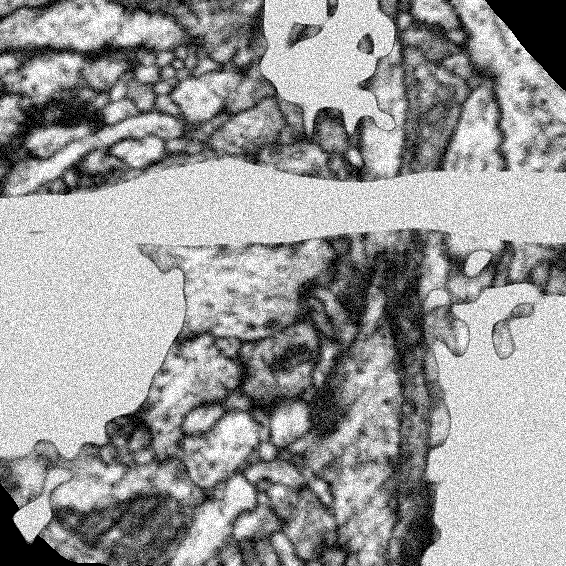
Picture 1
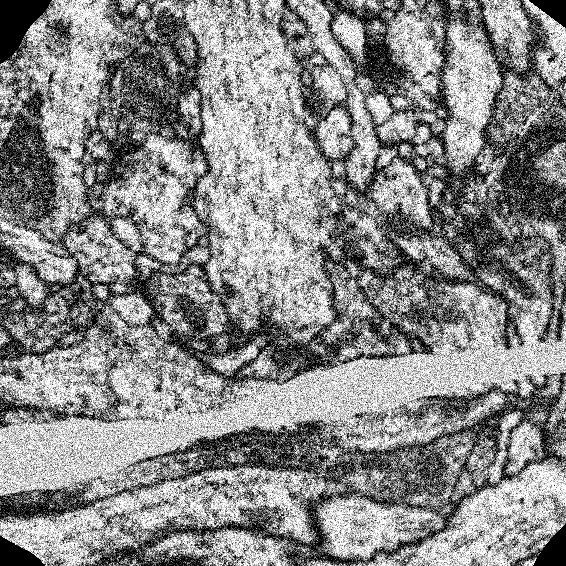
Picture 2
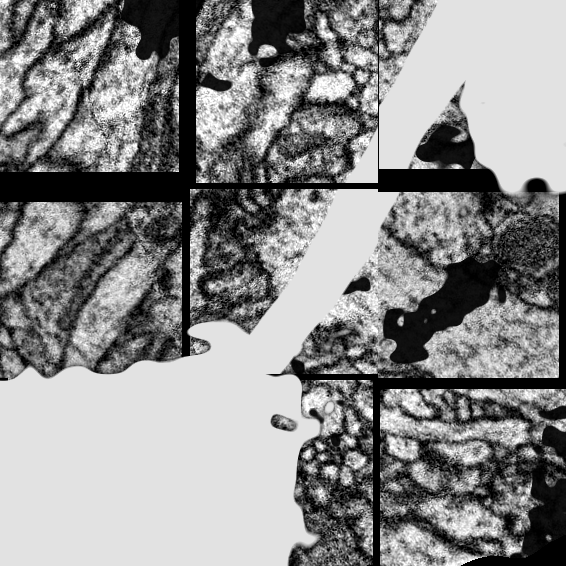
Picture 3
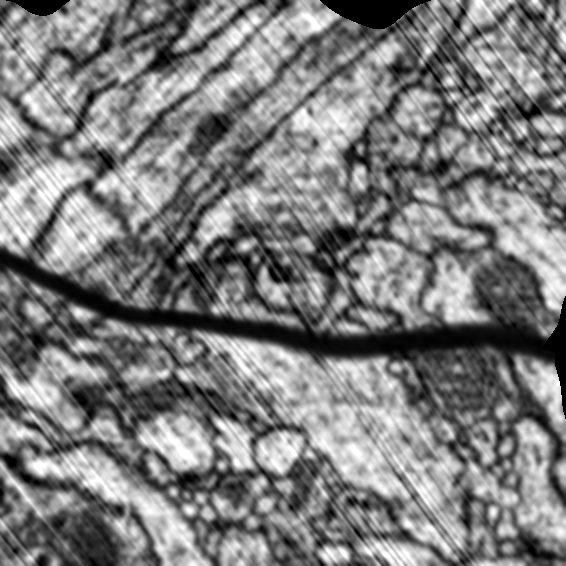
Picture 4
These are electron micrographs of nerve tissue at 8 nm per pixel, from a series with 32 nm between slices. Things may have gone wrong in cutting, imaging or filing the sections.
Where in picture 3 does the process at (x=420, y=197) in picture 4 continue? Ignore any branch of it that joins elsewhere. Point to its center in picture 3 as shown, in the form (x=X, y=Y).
(x=397, y=5)

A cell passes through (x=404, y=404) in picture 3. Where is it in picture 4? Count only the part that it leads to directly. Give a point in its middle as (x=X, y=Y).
(x=276, y=451)

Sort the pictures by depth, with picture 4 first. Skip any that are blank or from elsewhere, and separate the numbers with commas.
4, 2, 1, 3

